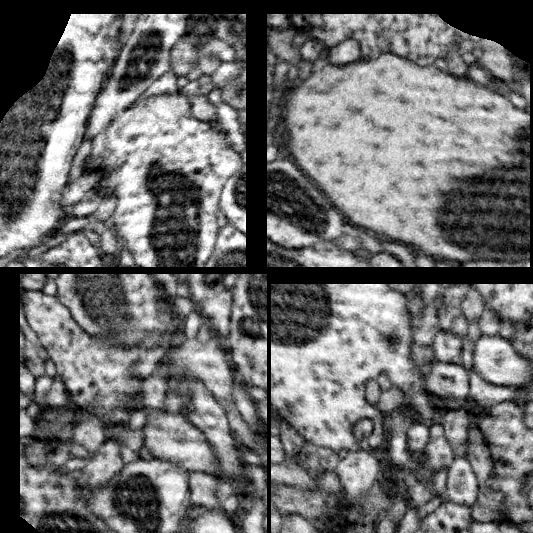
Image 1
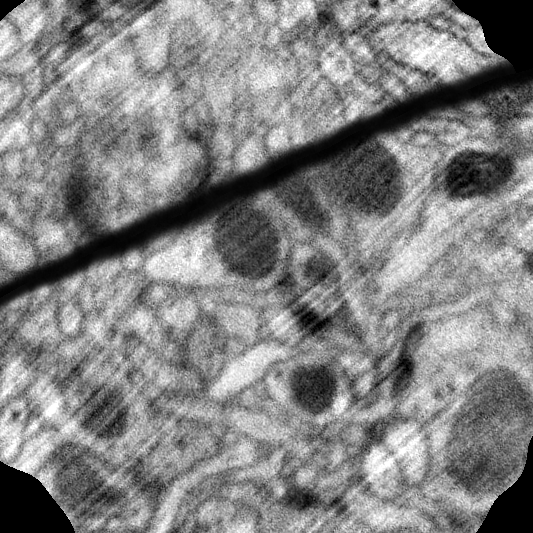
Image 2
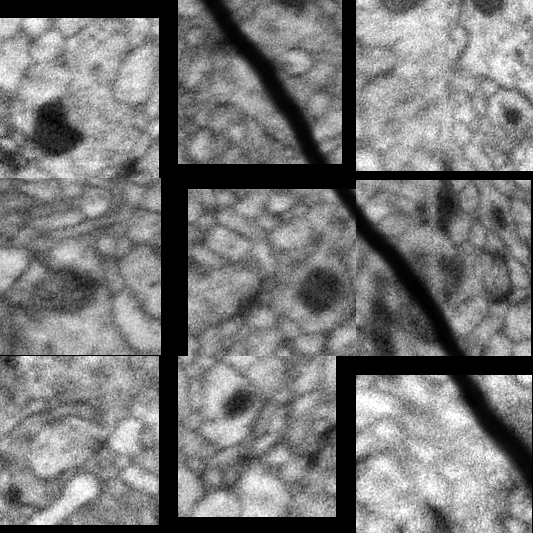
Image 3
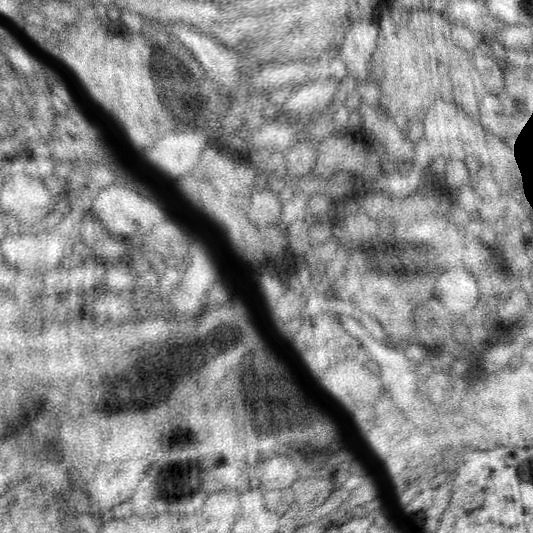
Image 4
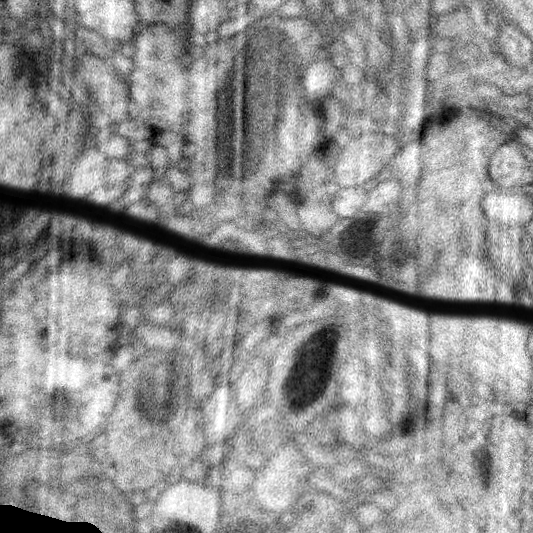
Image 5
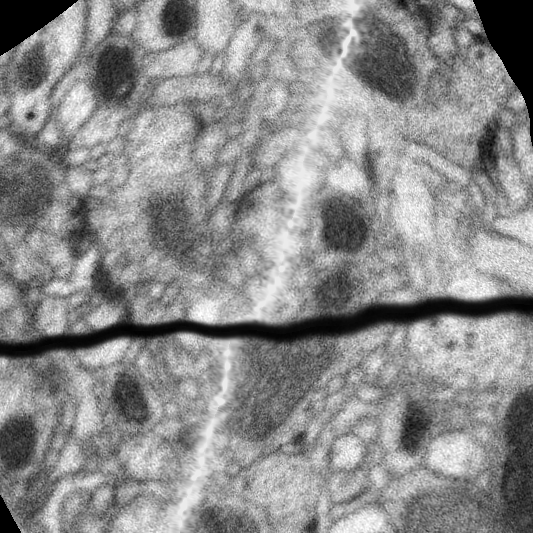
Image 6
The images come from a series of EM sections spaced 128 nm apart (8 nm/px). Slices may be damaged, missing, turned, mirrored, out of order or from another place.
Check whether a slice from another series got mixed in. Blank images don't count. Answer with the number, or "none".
1

